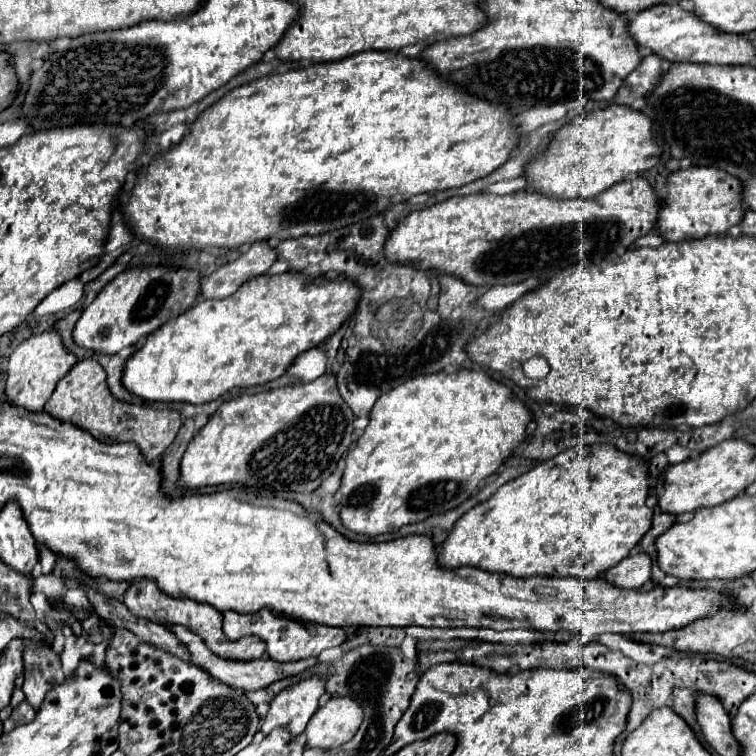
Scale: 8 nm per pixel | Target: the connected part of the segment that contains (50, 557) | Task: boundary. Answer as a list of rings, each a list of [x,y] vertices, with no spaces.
[[[39,547],[39,564],[43,574],[49,574],[52,572],[56,563],[57,555],[46,547]]]

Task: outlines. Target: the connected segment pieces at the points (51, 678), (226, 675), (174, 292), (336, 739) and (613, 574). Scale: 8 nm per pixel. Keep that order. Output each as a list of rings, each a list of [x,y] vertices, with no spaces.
[[[49,645],[27,647],[23,659],[27,667],[23,693],[27,697],[27,703],[33,709],[39,709],[45,701],[45,695],[65,681],[61,661],[59,655]]]
[[[175,625],[175,627],[171,627],[171,631],[175,631],[175,635],[189,647],[189,653],[191,653],[191,659],[193,659],[195,665],[205,667],[205,669],[207,669],[215,679],[219,679],[221,683],[225,683],[225,685],[229,685],[229,687],[235,687],[235,689],[243,689],[243,691],[265,689],[265,687],[269,687],[269,685],[275,683],[275,681],[287,679],[287,677],[291,677],[291,675],[299,675],[299,673],[311,669],[313,665],[317,665],[317,659],[301,659],[301,661],[293,661],[293,663],[277,663],[277,661],[267,659],[267,657],[255,659],[255,661],[229,661],[229,659],[221,659],[221,657],[213,655],[213,653],[205,647],[205,643],[203,643],[195,633],[191,633],[189,629],[185,629],[185,627],[181,627],[181,625]]]
[[[129,269],[109,281],[91,305],[87,305],[75,323],[73,339],[79,347],[115,355],[123,347],[137,343],[141,337],[153,333],[161,323],[187,311],[197,299],[199,273],[191,269]]]
[[[331,697],[325,707],[319,707],[305,727],[307,747],[323,751],[341,747],[341,743],[347,743],[355,735],[361,719],[363,711],[353,699]]]
[[[633,551],[627,559],[603,573],[603,579],[621,589],[639,589],[651,579],[651,557]]]

